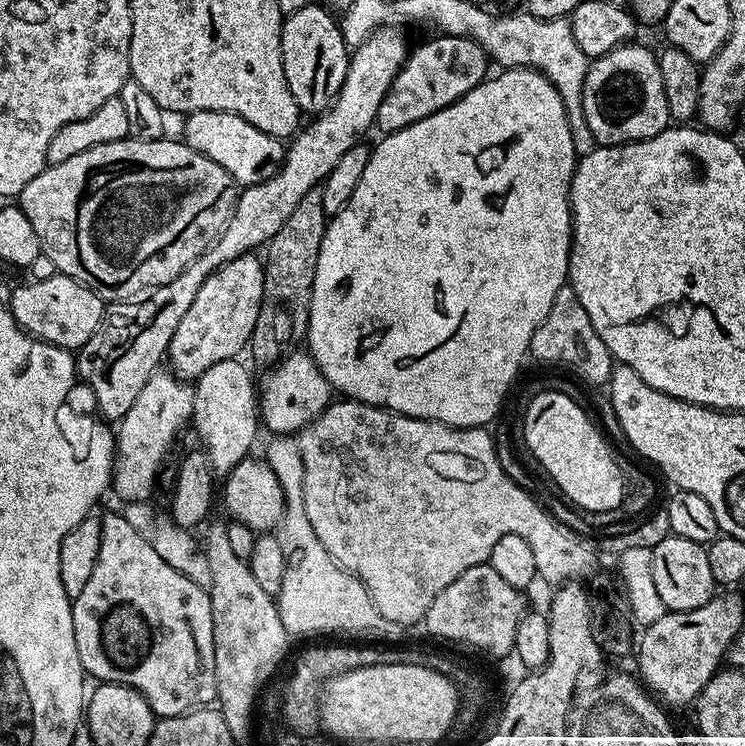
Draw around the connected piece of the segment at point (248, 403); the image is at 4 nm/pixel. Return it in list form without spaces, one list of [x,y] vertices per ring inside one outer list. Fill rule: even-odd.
[[[239,359],[223,360],[206,370],[195,381],[196,397],[191,423],[196,424],[203,451],[208,454],[212,471],[217,477],[227,477],[238,462],[249,459],[258,428],[258,388],[252,376],[240,365]]]

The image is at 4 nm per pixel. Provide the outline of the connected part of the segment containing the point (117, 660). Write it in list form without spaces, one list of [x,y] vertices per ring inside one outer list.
[[[122,514],[104,516],[102,520],[102,546],[98,550],[98,562],[94,566],[94,574],[90,574],[90,582],[86,582],[82,594],[72,600],[72,617],[74,618],[74,642],[78,650],[80,665],[84,667],[93,681],[106,684],[125,684],[138,689],[150,702],[153,712],[157,717],[180,716],[183,712],[190,712],[197,706],[208,706],[216,700],[216,675],[214,674],[214,622],[212,621],[212,607],[207,591],[199,588],[186,574],[178,574],[170,562],[162,562],[162,554],[154,551],[154,546],[139,528],[130,526]]]

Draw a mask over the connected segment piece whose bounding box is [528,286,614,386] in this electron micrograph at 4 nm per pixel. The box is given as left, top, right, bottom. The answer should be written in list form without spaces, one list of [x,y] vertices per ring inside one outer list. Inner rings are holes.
[[[565,286],[554,294],[554,306],[550,306],[550,314],[534,330],[529,353],[537,356],[544,364],[557,364],[560,368],[569,368],[580,380],[588,384],[607,385],[612,377],[614,361],[610,350],[606,350],[606,342],[598,338],[598,330],[594,330],[594,322],[590,322],[590,314],[578,302],[578,294],[574,294],[571,286]]]

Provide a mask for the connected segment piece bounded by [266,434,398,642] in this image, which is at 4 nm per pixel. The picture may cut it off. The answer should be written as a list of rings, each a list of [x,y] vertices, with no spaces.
[[[276,434],[271,437],[268,444],[266,459],[270,470],[274,470],[274,478],[282,486],[284,495],[284,518],[278,528],[280,545],[288,556],[286,574],[282,578],[282,590],[278,597],[278,607],[282,626],[287,630],[289,637],[296,636],[332,636],[337,632],[340,636],[361,636],[364,642],[388,642],[395,632],[398,632],[398,625],[382,618],[378,614],[378,606],[370,598],[366,586],[357,576],[351,576],[338,563],[337,560],[318,542],[318,534],[314,534],[314,526],[310,526],[310,518],[306,518],[306,506],[304,505],[304,467],[302,466],[302,450],[300,441],[292,434]]]

